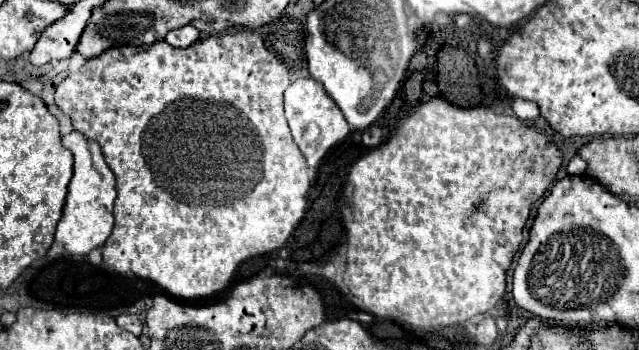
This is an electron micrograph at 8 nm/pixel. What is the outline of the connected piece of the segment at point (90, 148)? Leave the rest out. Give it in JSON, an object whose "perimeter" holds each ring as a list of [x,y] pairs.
{"perimeter":[[[74,130],[62,136],[62,144],[74,154],[74,176],[68,188],[64,214],[56,228],[56,242],[62,242],[74,256],[86,256],[90,250],[102,246],[114,228],[112,208],[116,200],[116,178],[108,168],[100,146],[82,132]]]}

